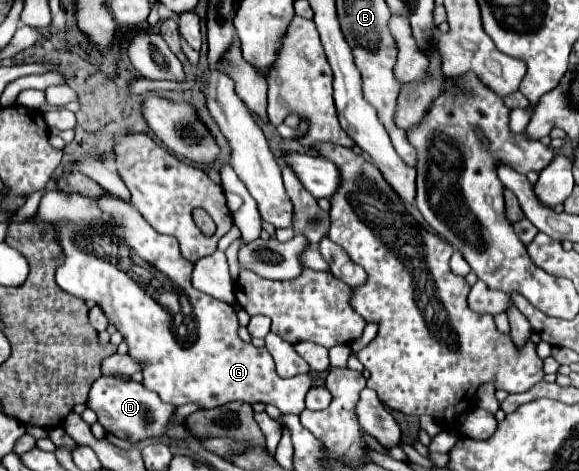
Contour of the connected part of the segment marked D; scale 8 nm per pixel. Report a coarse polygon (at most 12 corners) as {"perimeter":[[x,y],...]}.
{"perimeter":[[100,377],[88,407],[112,435],[186,437],[172,405],[132,379]]}

